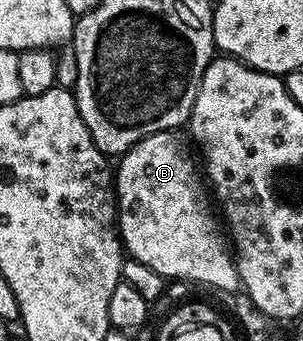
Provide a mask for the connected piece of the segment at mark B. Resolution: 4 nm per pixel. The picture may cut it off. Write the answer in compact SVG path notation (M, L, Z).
M170 129L158 131L134 143L134 147L130 147L119 158L120 166L117 164L114 169L114 188L118 202L118 236L128 257L138 259L138 263L146 263L146 267L154 267L154 271L158 271L158 275L165 279L177 277L180 281L197 281L200 285L213 285L216 289L239 290L240 276L230 252L229 242L225 234L224 237L220 234L221 222L210 204L205 186L196 185L198 165L197 162L196 165L192 162L193 150L189 142L184 142L180 135L179 132Z

